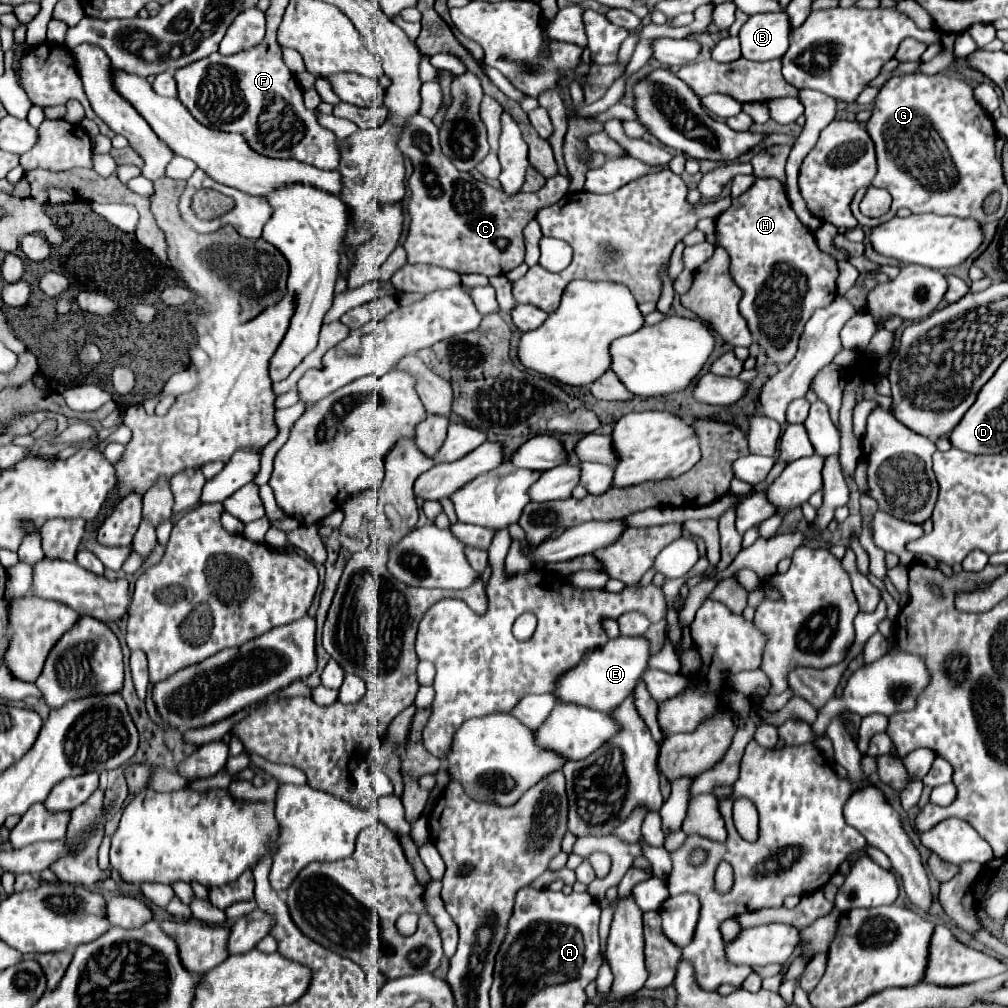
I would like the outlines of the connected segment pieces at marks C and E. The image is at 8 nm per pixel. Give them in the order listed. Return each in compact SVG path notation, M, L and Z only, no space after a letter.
M414 114L406 120L404 128L398 134L396 140L398 150L410 158L414 172L408 180L410 186L410 200L408 200L408 214L410 214L410 226L408 226L408 238L404 242L404 250L408 254L410 264L432 264L440 268L454 270L458 274L484 274L488 278L492 276L502 276L514 270L524 262L526 256L526 244L522 230L536 216L536 212L542 206L552 206L556 204L566 192L570 180L564 176L554 176L546 180L544 188L536 194L518 194L516 198L490 188L488 184L474 180L468 172L458 172L448 158L440 150L438 142L438 128L432 124L430 118L424 118L420 114Z
M620 636L616 640L610 640L606 646L584 654L578 666L562 672L554 682L552 694L562 704L578 704L608 714L616 706L620 706L620 702L624 702L624 698L634 690L636 682L640 680L642 672L648 666L648 658L650 658L650 644L644 636L640 638Z

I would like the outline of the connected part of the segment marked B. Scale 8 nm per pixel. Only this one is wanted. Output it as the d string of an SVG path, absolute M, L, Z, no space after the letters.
M784 12L750 16L738 34L742 56L754 62L782 58L788 50L790 30L792 28Z

